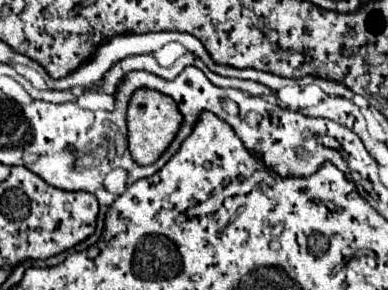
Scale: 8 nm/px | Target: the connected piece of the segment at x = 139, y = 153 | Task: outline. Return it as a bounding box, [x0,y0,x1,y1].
[127,89,181,165]

